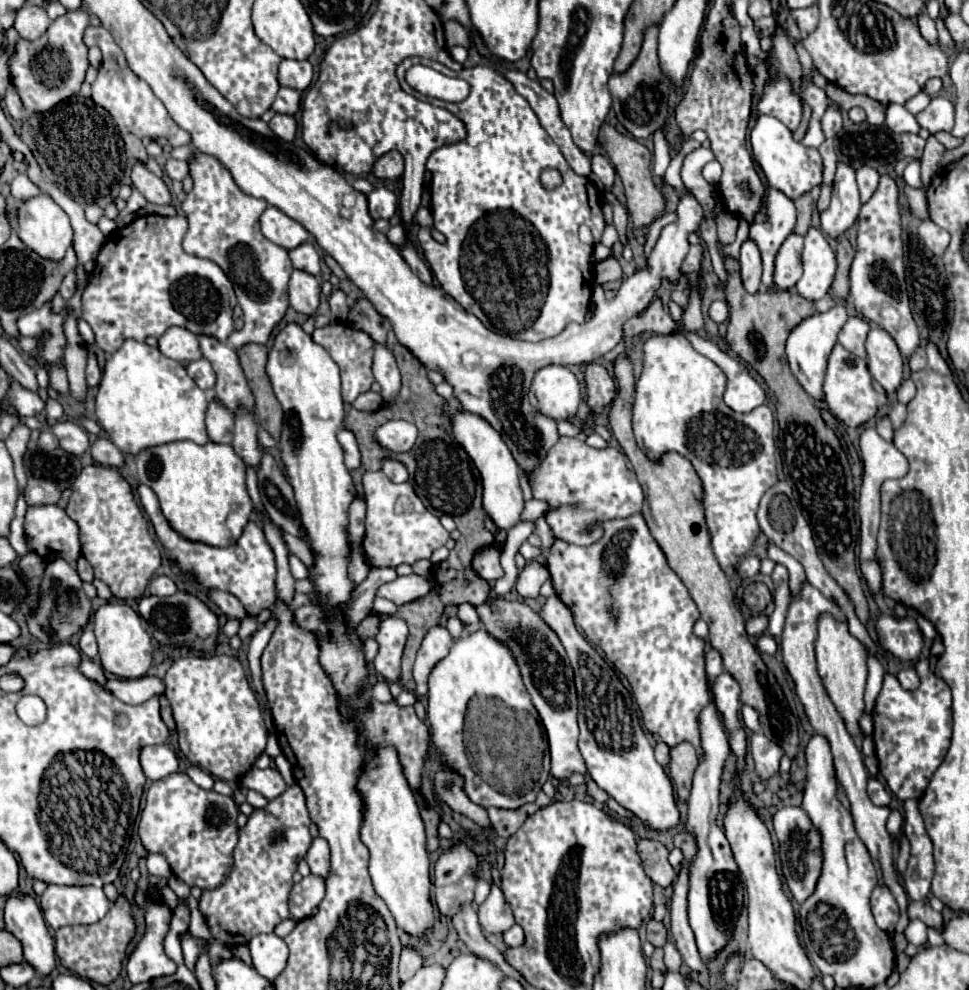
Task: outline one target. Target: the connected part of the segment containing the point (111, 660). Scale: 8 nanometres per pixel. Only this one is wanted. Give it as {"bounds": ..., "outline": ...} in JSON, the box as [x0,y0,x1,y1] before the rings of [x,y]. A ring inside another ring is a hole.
{"bounds":[94,602,155,680],"outline":[[[108,602],[98,608],[94,614],[94,634],[100,648],[100,660],[106,672],[126,680],[142,678],[148,672],[155,648],[146,622],[130,606]]]}

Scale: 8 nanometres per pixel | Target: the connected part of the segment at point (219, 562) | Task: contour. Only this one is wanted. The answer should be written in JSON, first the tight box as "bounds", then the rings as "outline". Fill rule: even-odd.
{"bounds":[138,486,276,616],"outline":[[[138,486],[138,494],[140,494],[140,500],[142,500],[146,514],[152,520],[152,526],[156,530],[158,540],[166,548],[172,566],[178,570],[178,574],[184,582],[196,584],[196,588],[204,590],[204,592],[210,592],[210,590],[230,592],[232,596],[236,596],[240,602],[246,604],[246,610],[250,616],[256,616],[262,610],[262,608],[252,606],[254,602],[262,602],[264,608],[270,608],[276,602],[274,552],[268,546],[262,528],[256,522],[248,522],[240,540],[232,546],[226,546],[226,548],[210,546],[210,544],[202,544],[202,542],[192,542],[192,540],[186,540],[184,536],[180,536],[178,532],[174,532],[174,528],[170,528],[170,522],[162,516],[156,494],[148,486]],[[192,570],[194,570],[194,574],[190,574]]]}

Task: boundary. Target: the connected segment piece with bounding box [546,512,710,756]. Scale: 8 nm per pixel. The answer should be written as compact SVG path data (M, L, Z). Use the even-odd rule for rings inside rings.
M638 512L634 516L628 516L628 518L622 518L622 520L610 520L604 524L604 530L606 534L602 536L602 540L598 540L596 544L592 546L574 546L574 544L568 544L564 540L556 540L550 548L550 554L548 554L548 560L546 560L546 568L552 576L552 582L554 582L554 590L558 592L558 598L570 608L570 612L574 614L574 622L584 630L586 638L590 644L598 646L606 658L616 666L616 670L620 670L626 680L630 682L632 686L632 696L642 712L642 722L646 726L646 730L654 736L658 736L662 742L666 742L670 748L678 746L680 742L690 742L694 748L696 748L696 754L702 756L702 746L700 746L700 732L698 732L698 716L702 712L702 708L706 708L708 700L710 700L710 694L708 694L708 678L706 678L706 670L704 670L704 640L700 640L698 636L692 634L692 626L694 622L700 618L698 608L694 606L692 600L688 600L688 592L684 588L683 582L677 576L676 572L668 565L668 560L662 552L660 546L656 546L656 540L652 538L648 526L646 526L646 520L644 516Z

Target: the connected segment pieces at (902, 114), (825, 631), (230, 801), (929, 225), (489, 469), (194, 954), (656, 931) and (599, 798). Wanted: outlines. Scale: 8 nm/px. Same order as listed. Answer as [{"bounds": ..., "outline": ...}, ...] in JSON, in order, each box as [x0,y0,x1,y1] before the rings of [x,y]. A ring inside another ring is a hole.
[{"bounds":[886,104,920,134],"outline":[[[890,104],[886,108],[886,126],[896,134],[902,134],[902,132],[918,134],[920,130],[918,120],[902,104]]]},{"bounds":[816,614,866,736],"outline":[[[820,614],[818,618],[818,640],[816,640],[816,660],[818,660],[818,674],[830,696],[832,704],[838,708],[842,720],[846,720],[846,730],[850,736],[860,736],[860,718],[864,714],[864,688],[866,688],[866,648],[848,632],[846,622],[836,622],[830,614]]]},{"bounds":[138,772,238,890],"outline":[[[174,772],[162,780],[152,782],[152,786],[146,792],[146,804],[140,812],[138,822],[138,836],[146,848],[148,854],[164,854],[172,874],[186,882],[190,888],[198,886],[202,890],[206,888],[218,888],[222,880],[226,880],[226,872],[230,872],[230,864],[234,864],[234,848],[238,844],[238,804],[232,796],[222,796],[214,790],[202,790],[198,788],[186,774]]]},{"bounds":[918,220,950,256],"outline":[[[924,220],[920,224],[918,232],[920,232],[920,238],[924,240],[926,248],[930,248],[936,256],[944,256],[948,244],[950,244],[950,234],[944,228],[936,226],[932,220]]]},{"bounds":[452,410,524,530],"outline":[[[460,410],[452,416],[452,432],[456,440],[462,444],[462,448],[466,450],[466,454],[474,460],[480,472],[480,478],[484,484],[486,514],[496,522],[498,528],[504,528],[504,530],[512,528],[520,518],[524,500],[518,484],[518,464],[510,448],[506,448],[506,442],[502,440],[502,436],[498,436],[498,432],[494,432],[494,428],[490,428],[490,424],[482,420],[482,416],[474,416],[472,412],[466,412],[466,410]]]},{"bounds":[180,934,208,970],"outline":[[[190,934],[182,936],[180,942],[182,942],[182,950],[184,950],[184,964],[186,964],[190,970],[194,970],[194,964],[196,964],[196,960],[198,960],[198,954],[200,954],[204,948],[208,948],[208,942],[204,942],[204,940],[200,940],[200,938],[194,938],[194,936],[190,936]]]},{"bounds":[646,922,668,946],"outline":[[[648,922],[646,924],[646,938],[654,944],[654,946],[664,946],[666,944],[666,938],[668,938],[668,930],[662,922]]]},{"bounds":[586,778,610,804],"outline":[[[588,778],[588,780],[586,780],[586,784],[588,784],[588,794],[590,794],[596,802],[600,802],[600,804],[606,804],[606,802],[608,802],[608,798],[610,798],[610,796],[608,796],[602,788],[598,788],[598,786],[594,784],[594,780],[592,780],[592,778]]]}]

